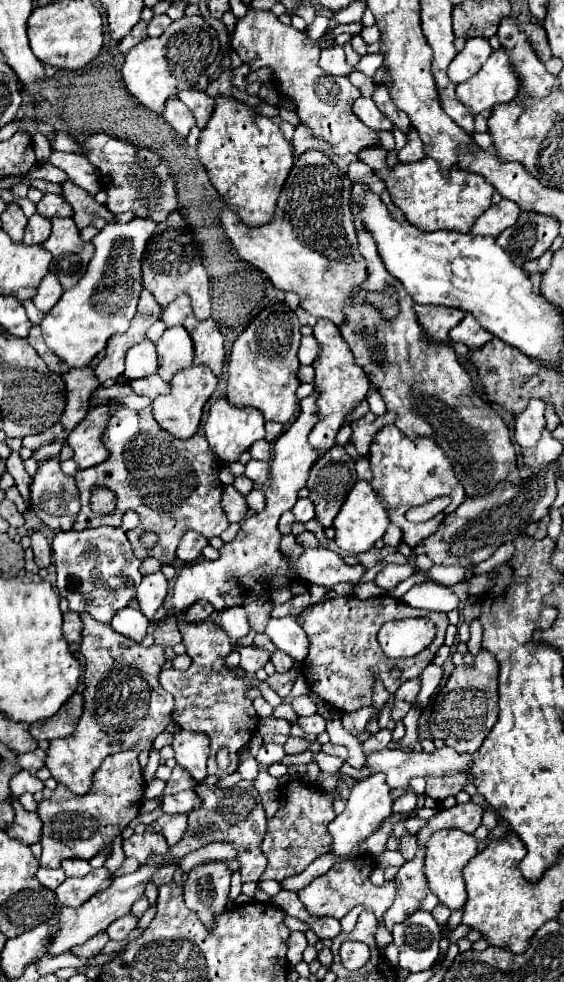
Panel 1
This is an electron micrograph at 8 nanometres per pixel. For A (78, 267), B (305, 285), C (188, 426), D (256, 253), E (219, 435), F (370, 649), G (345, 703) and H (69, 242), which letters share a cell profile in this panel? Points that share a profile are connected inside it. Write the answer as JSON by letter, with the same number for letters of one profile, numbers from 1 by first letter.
{"A":1,"B":2,"C":3,"D":2,"E":4,"F":5,"G":5,"H":1}

